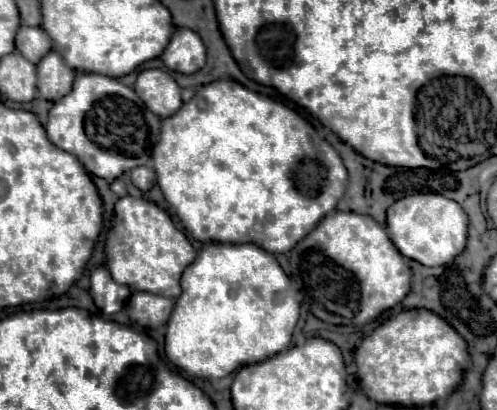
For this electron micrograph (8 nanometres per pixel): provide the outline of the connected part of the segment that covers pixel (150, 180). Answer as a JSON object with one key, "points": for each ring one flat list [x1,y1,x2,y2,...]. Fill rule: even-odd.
{"points":[[136,167,134,171,130,171,130,179,142,191,148,191,156,183,156,175,152,167]]}

